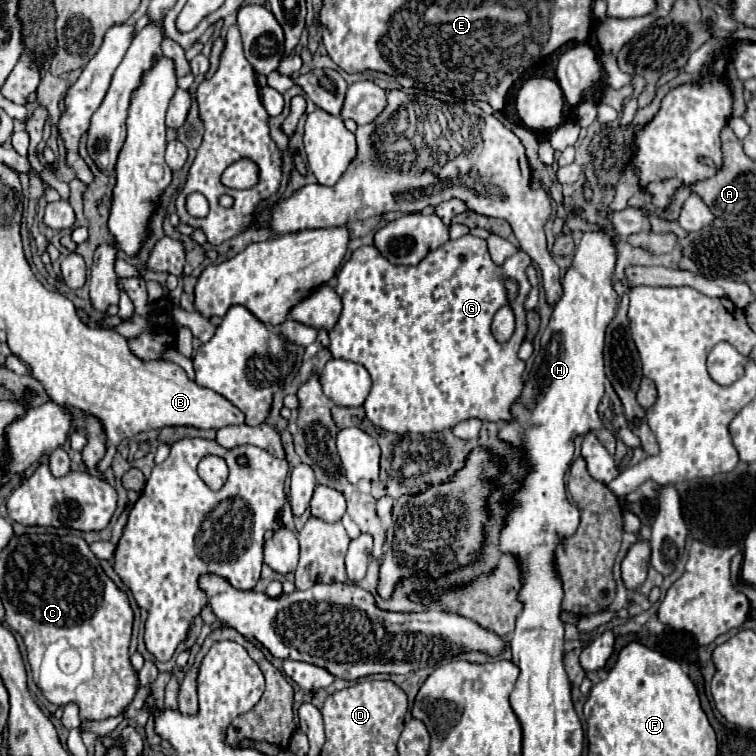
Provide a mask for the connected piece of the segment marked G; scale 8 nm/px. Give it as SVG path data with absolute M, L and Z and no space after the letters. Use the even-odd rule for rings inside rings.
M470 234L448 240L440 248L428 252L416 266L390 264L374 246L362 246L352 252L338 274L336 294L342 300L342 314L330 330L328 350L334 358L362 364L370 372L372 390L364 402L364 410L374 426L396 434L426 434L454 428L454 424L468 418L478 418L482 422L514 420L510 408L524 390L522 374L526 364L518 358L518 348L528 328L524 300L530 292L530 282L526 280L526 266L530 262L530 256L518 250L504 266L496 266L486 250L486 240ZM504 276L514 278L520 292L512 302L516 330L508 342L500 344L492 336L490 324L496 310L508 302L502 282Z

